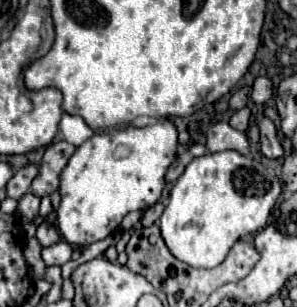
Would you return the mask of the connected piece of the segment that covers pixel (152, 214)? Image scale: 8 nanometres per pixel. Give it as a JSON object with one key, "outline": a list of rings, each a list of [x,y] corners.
{"outline":[[[157,202],[157,204],[153,204],[151,208],[147,208],[145,212],[143,212],[143,218],[141,218],[141,224],[143,226],[151,226],[151,224],[155,224],[159,218],[161,218],[161,214],[163,214],[163,204],[161,202]]]}

